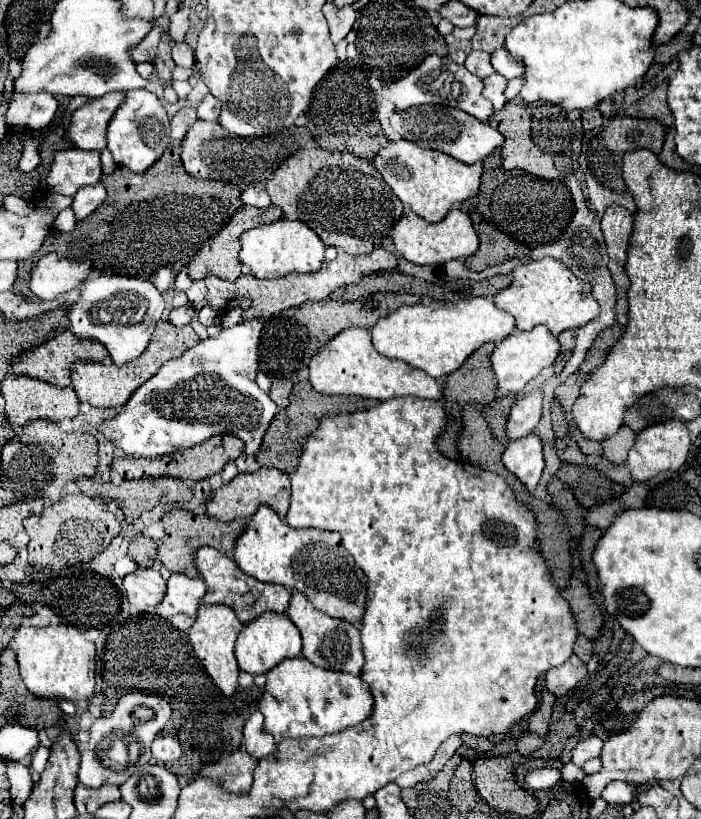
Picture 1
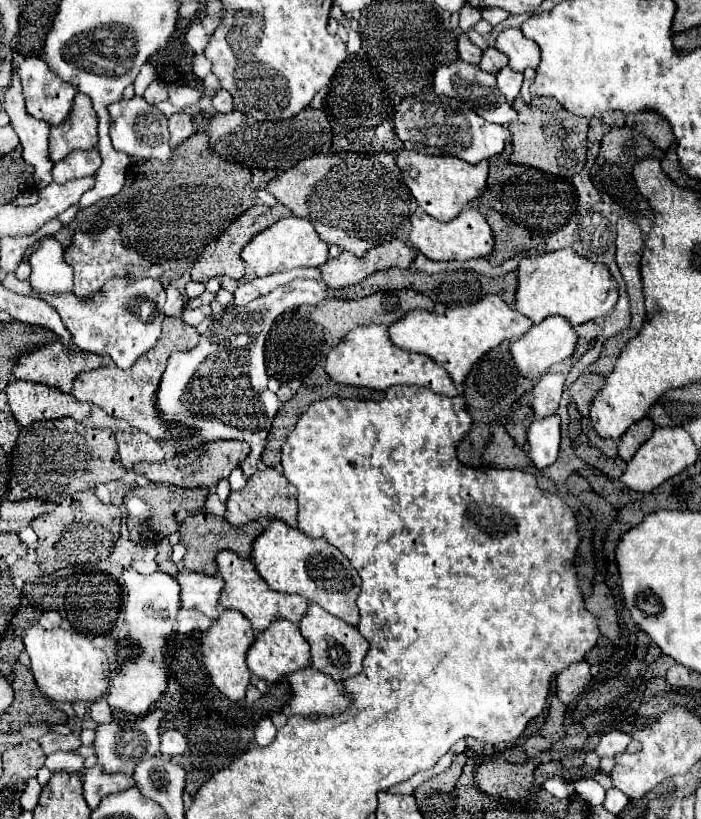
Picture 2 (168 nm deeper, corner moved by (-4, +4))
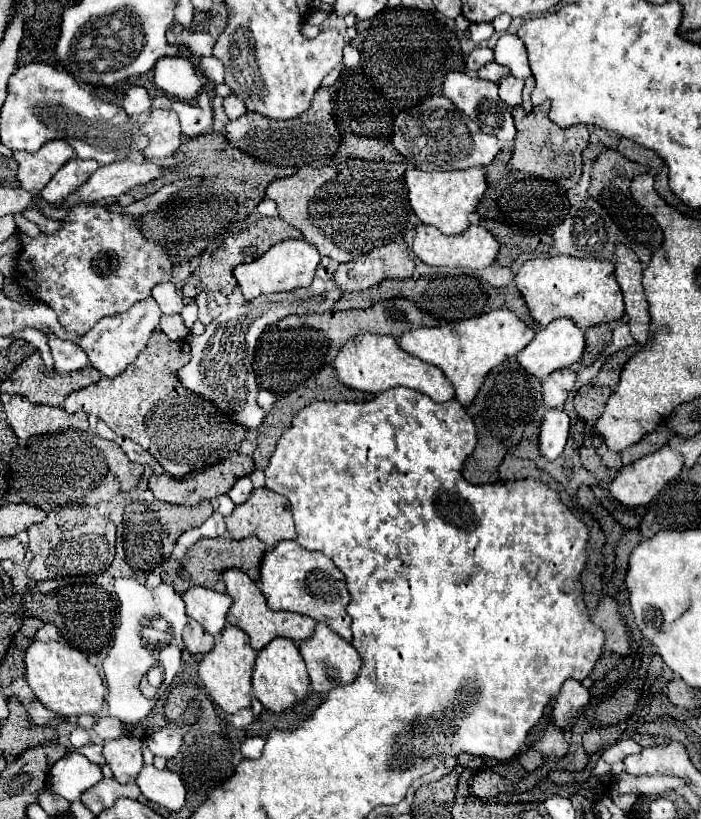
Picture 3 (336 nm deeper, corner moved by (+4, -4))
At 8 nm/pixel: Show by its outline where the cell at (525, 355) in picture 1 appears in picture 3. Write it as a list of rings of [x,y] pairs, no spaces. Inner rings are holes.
[[[555,319],[547,327],[543,327],[541,331],[537,331],[535,339],[517,355],[517,361],[523,369],[527,369],[537,379],[545,379],[547,375],[551,375],[557,369],[579,363],[583,349],[585,349],[583,331],[571,319]]]

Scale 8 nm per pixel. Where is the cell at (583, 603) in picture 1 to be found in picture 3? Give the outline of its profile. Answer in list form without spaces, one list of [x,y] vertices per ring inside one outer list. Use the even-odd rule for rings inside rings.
[[[603,597],[591,619],[603,629],[607,651],[613,651],[613,653],[619,653],[623,656],[629,653],[629,634],[626,625],[621,621],[619,605],[615,599]]]

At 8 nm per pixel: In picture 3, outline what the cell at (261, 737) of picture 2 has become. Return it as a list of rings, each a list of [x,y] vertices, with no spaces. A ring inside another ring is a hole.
[[[247,737],[241,745],[241,751],[247,759],[257,759],[263,751],[263,745],[265,745],[265,741],[261,737]]]

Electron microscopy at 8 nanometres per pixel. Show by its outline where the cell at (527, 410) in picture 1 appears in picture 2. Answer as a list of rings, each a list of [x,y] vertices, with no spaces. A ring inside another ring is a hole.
[[[561,373],[543,375],[539,379],[539,383],[533,387],[533,399],[531,399],[533,413],[539,419],[553,415],[559,407],[563,391],[565,391],[565,375],[561,375]]]

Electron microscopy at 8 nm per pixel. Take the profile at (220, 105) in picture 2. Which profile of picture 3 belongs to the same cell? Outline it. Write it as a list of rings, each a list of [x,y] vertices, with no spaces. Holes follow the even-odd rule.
[[[229,95],[229,97],[225,99],[223,107],[225,107],[225,113],[227,113],[229,119],[237,119],[237,117],[241,117],[243,113],[247,113],[247,107],[245,107],[243,99],[239,99],[237,95]]]

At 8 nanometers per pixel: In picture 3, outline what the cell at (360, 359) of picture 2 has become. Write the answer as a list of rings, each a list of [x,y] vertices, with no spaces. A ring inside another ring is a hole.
[[[373,333],[355,335],[343,345],[333,365],[335,365],[339,381],[351,389],[359,389],[367,393],[381,393],[381,391],[401,385],[401,387],[409,387],[419,393],[425,393],[437,403],[443,403],[455,397],[455,389],[451,381],[443,375],[443,371],[403,351],[393,335],[373,335]]]

